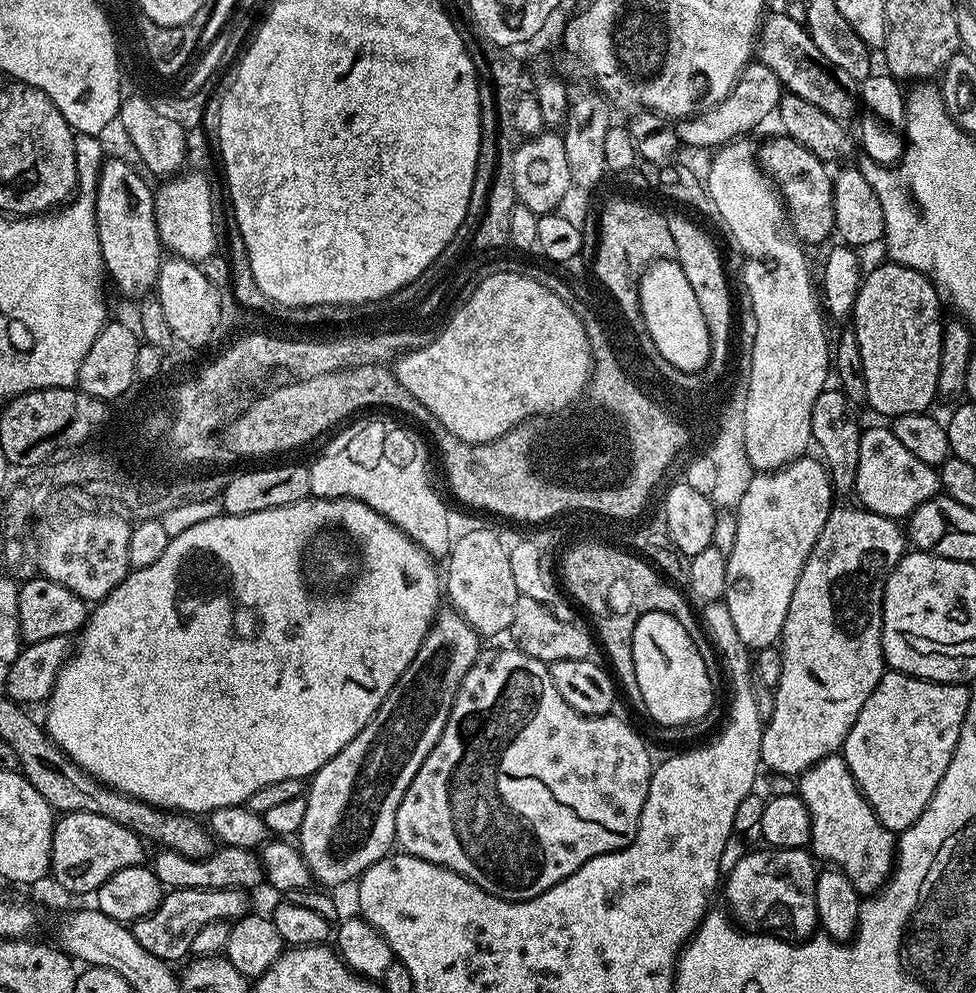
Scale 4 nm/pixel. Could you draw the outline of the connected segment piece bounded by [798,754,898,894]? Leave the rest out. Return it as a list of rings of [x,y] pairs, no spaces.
[[[843,755],[822,758],[802,773],[798,783],[798,795],[806,802],[806,810],[810,810],[811,855],[841,871],[860,894],[879,892],[892,875],[898,840],[890,829],[878,822],[874,810],[854,782]]]

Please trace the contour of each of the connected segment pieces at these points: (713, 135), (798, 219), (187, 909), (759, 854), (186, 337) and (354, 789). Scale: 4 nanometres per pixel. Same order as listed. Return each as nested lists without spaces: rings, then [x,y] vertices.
[[[750,62],[744,67],[732,93],[715,108],[707,108],[697,116],[681,119],[678,124],[678,140],[681,145],[689,144],[692,148],[715,150],[725,142],[743,137],[751,128],[756,128],[767,116],[775,113],[782,95],[782,85],[778,74],[770,66],[759,62]]]
[[[777,134],[758,148],[758,163],[764,173],[772,179],[780,192],[787,213],[789,225],[801,244],[820,244],[828,235],[835,233],[835,214],[832,205],[833,177],[827,172],[825,161],[819,160],[802,142]]]
[[[173,888],[165,891],[164,900],[153,912],[146,914],[141,920],[133,920],[130,927],[134,938],[150,950],[158,958],[171,961],[172,947],[175,944],[190,946],[198,930],[210,922],[227,920],[235,922],[242,916],[249,915],[247,891],[238,888],[227,888],[226,890],[202,890],[201,888]]]
[[[760,846],[757,852],[748,850],[741,861],[727,872],[726,879],[722,884],[722,896],[724,892],[725,898],[728,899],[729,909],[727,908],[727,911],[730,913],[731,919],[741,929],[752,934],[779,934],[789,941],[803,942],[809,939],[818,928],[815,908],[817,873],[818,868],[813,857],[803,848]]]
[[[169,255],[161,263],[154,292],[162,306],[162,314],[166,314],[166,322],[170,322],[170,330],[174,330],[179,340],[190,346],[198,346],[212,331],[212,325],[217,323],[217,301],[222,292],[221,289],[210,286],[199,263]]]
[[[455,610],[447,611],[441,611],[433,620],[432,628],[426,634],[418,654],[414,654],[402,678],[398,678],[390,694],[386,694],[374,718],[370,718],[367,726],[339,754],[330,758],[326,766],[318,769],[307,785],[306,818],[302,818],[298,833],[298,849],[309,868],[311,879],[317,885],[344,884],[352,879],[355,881],[364,875],[366,869],[374,866],[374,862],[393,851],[396,844],[396,815],[402,794],[406,794],[414,774],[418,774],[418,766],[422,766],[426,754],[430,754],[438,742],[462,678],[466,678],[470,666],[474,666],[482,654],[482,637]]]

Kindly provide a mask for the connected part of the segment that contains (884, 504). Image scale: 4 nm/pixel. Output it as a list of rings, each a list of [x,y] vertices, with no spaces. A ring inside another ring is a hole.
[[[865,427],[861,431],[854,496],[855,499],[860,499],[857,501],[869,512],[882,514],[886,518],[900,522],[911,516],[914,509],[922,502],[926,502],[940,491],[940,478],[937,469],[931,464],[922,462],[922,458],[914,458],[914,454],[910,454],[910,450],[906,450],[906,446],[902,446],[902,442],[898,442],[898,438],[894,438],[891,427]]]

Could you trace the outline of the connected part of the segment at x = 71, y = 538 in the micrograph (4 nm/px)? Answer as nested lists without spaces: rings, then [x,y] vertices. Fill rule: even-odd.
[[[107,514],[108,516],[72,516],[69,520],[64,520],[61,524],[56,524],[53,528],[48,528],[40,536],[40,572],[39,575],[50,582],[58,582],[58,586],[66,586],[74,594],[78,594],[85,602],[99,602],[105,600],[112,590],[125,580],[129,574],[128,555],[130,554],[130,534],[132,524],[123,516]]]

